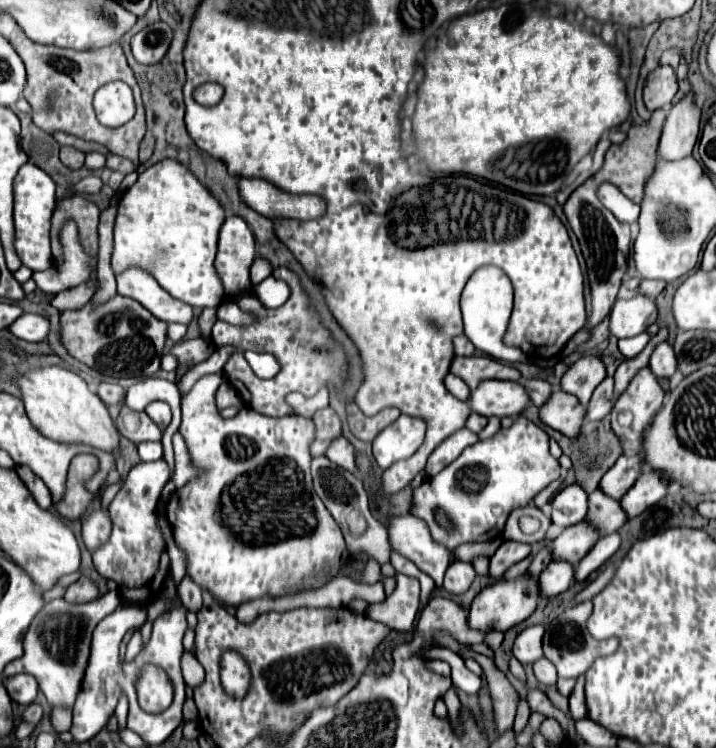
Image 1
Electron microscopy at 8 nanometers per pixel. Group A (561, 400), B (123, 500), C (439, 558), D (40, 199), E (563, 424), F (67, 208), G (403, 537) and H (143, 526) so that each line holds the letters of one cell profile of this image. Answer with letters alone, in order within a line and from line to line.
A E
B H
C G
D
F

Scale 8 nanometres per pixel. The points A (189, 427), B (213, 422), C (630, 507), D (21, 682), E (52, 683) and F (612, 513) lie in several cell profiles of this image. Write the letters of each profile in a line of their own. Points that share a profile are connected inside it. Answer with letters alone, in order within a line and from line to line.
A B
C
D
E
F

